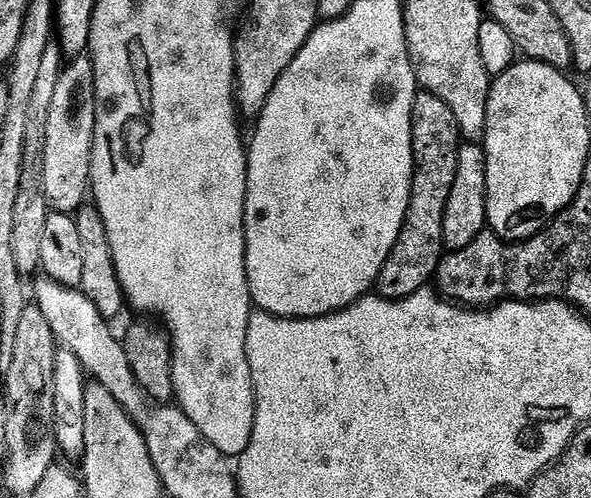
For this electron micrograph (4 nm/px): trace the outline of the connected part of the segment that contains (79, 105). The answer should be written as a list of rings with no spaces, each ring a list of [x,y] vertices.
[[[86,54],[73,57],[56,82],[56,94],[52,94],[52,110],[48,110],[44,134],[42,189],[47,205],[53,211],[74,214],[87,203],[86,191],[92,188],[90,163],[95,144],[97,101],[93,59]]]

